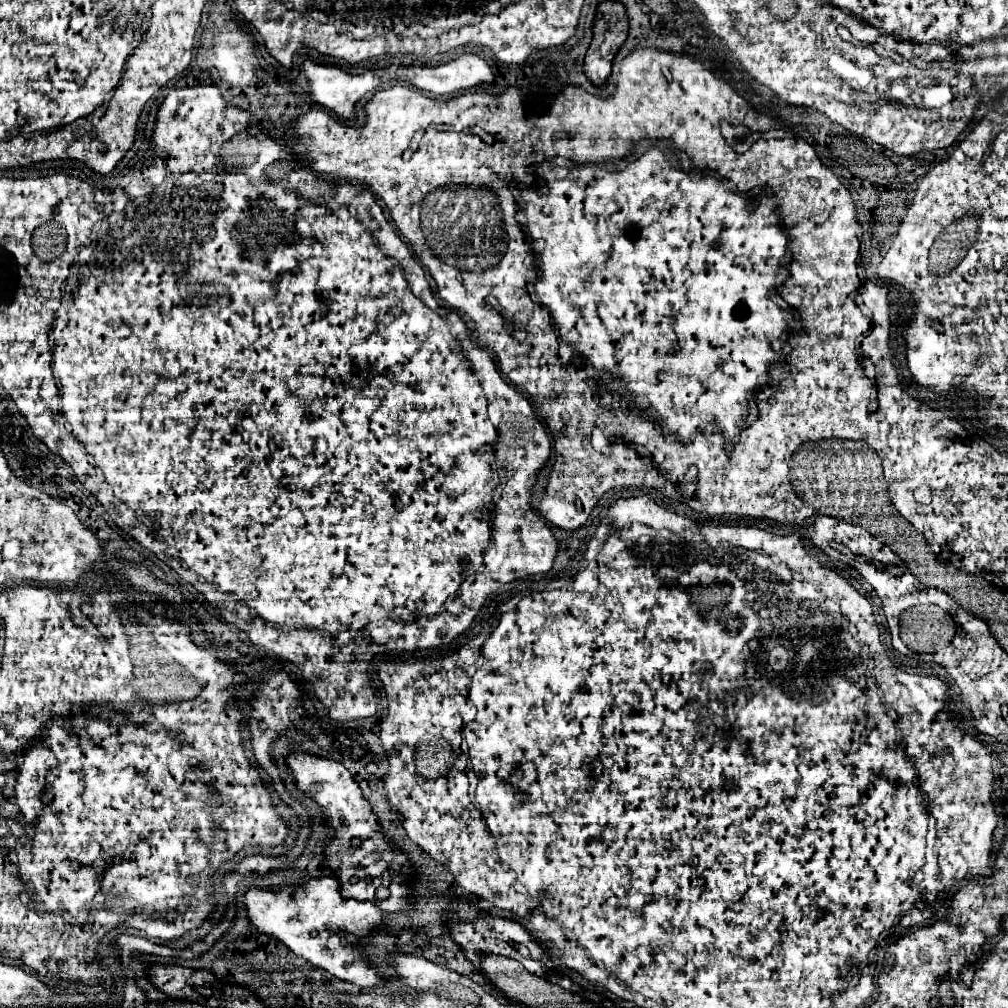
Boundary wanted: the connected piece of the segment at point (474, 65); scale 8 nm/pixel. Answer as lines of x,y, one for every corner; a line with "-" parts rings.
465,53
455,61
439,67
405,67
405,81
421,91
431,91
437,95
465,91
483,83
493,83
495,73
489,63
477,55

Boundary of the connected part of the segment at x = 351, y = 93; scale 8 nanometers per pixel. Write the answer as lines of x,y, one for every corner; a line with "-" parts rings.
305,61
305,73
311,85
311,99
335,111
341,119
355,119
355,105
365,97
365,93
375,91
379,85
372,70
351,75
339,67
321,67

